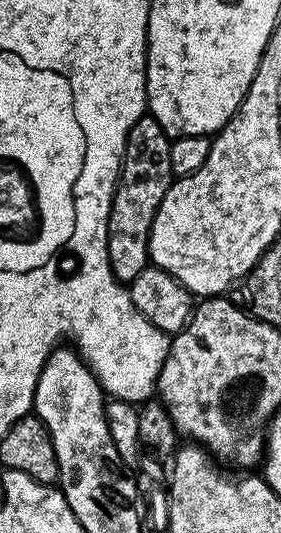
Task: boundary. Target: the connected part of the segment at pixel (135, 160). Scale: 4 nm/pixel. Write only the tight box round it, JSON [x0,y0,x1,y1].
[108,115,172,283]

